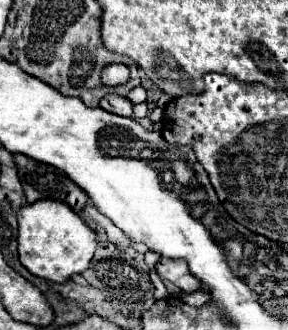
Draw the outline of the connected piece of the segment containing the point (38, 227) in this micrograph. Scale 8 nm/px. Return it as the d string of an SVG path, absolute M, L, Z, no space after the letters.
M38 200L38 204L28 204L18 210L18 256L20 262L34 274L52 282L66 282L72 274L80 274L90 266L96 250L96 232L76 214L66 208L60 200Z

